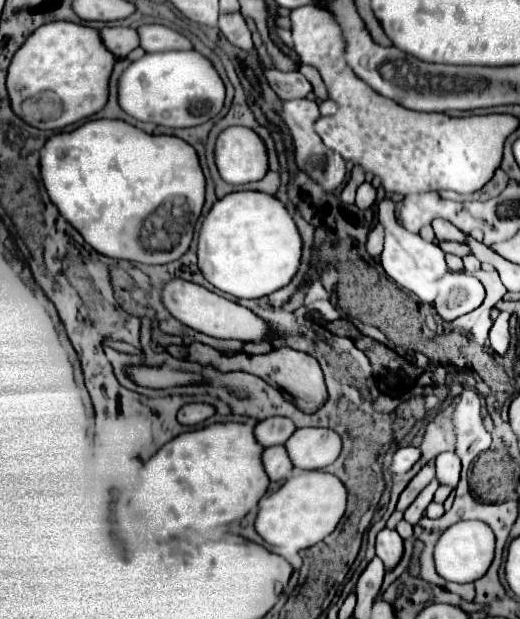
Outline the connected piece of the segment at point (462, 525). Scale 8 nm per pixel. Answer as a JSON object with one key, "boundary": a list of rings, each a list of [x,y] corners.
{"boundary":[[[479,520],[457,522],[457,524],[449,526],[437,540],[437,546],[433,550],[435,570],[441,578],[445,578],[449,582],[459,582],[459,584],[475,582],[477,578],[481,578],[487,572],[487,568],[493,560],[493,550],[495,550],[495,536],[485,522],[479,522]]]}

